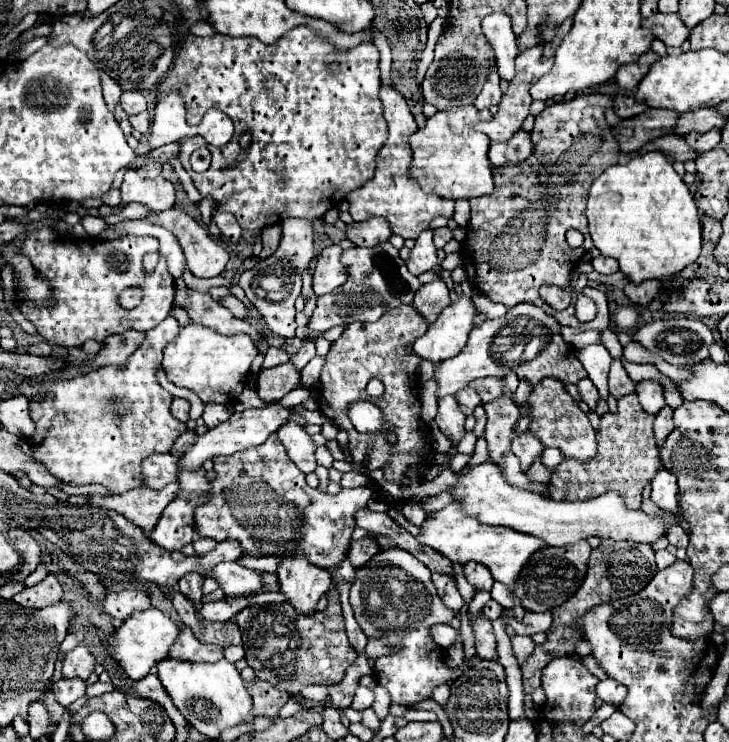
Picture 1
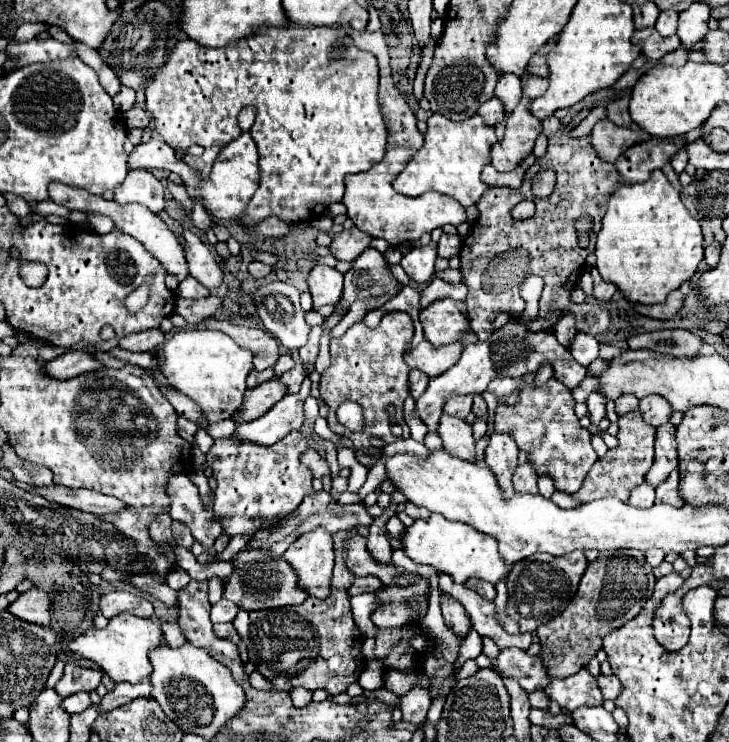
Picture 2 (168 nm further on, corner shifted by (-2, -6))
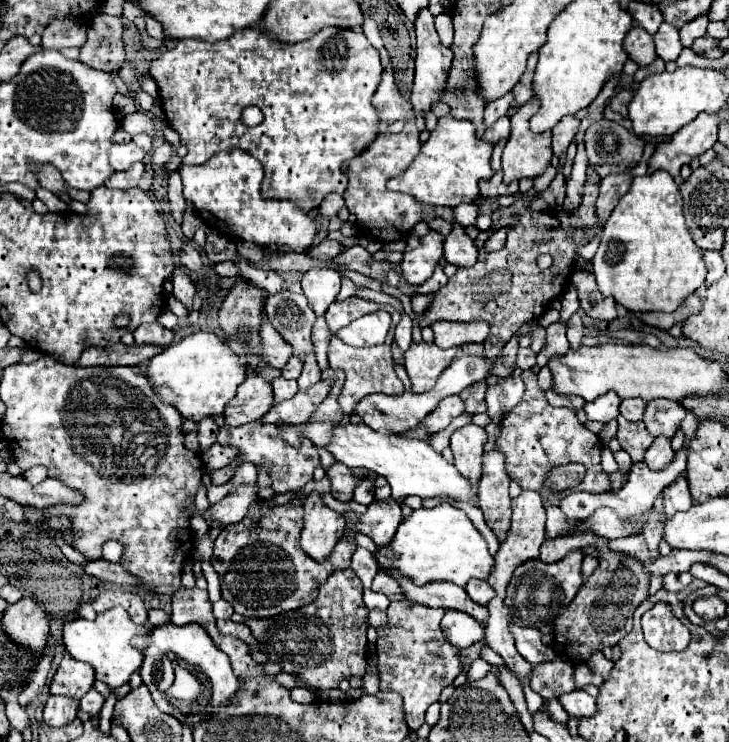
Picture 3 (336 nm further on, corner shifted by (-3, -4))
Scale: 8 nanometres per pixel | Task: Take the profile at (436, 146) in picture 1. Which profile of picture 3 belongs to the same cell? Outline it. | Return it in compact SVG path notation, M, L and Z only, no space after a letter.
M451 115L437 121L435 131L423 143L421 153L409 165L409 169L391 179L387 187L391 191L401 191L413 195L421 203L457 207L459 203L473 203L479 197L479 181L489 179L493 145L485 139L475 137L475 127L471 121L457 121Z

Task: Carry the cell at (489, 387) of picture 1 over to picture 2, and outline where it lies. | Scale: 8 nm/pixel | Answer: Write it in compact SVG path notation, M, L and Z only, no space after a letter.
M504 377L494 379L488 385L488 391L496 397L510 395L512 391L520 391L520 403L508 407L498 405L494 417L494 429L500 433L508 433L514 437L520 451L528 455L528 461L534 465L538 477L552 477L556 491L574 493L582 487L582 481L590 467L596 463L598 455L592 449L592 435L588 429L580 427L578 417L574 415L574 399L558 379L548 379L542 387L534 387L534 383L524 383L520 377Z

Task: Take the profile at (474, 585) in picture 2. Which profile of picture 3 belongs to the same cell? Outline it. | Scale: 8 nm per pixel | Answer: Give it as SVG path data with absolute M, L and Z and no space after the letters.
M473 579L473 581L469 581L467 587L465 587L465 591L469 593L469 597L471 597L473 601L477 601L477 603L481 603L481 605L487 605L487 603L491 601L491 597L495 595L495 589L493 589L487 581L483 581L483 579Z

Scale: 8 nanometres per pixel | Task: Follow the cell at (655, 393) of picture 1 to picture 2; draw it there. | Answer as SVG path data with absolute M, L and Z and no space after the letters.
M648 395L646 399L640 401L640 413L648 425L660 427L670 421L670 415L674 413L674 409L666 399L658 395Z

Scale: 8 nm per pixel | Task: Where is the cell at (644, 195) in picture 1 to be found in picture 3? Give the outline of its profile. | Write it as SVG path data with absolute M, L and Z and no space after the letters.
M665 171L635 177L631 189L619 199L617 207L609 215L603 227L601 245L593 257L593 273L597 277L599 291L605 297L613 297L629 311L675 311L681 301L705 283L703 249L699 249L691 237L681 209L681 193L673 177Z

